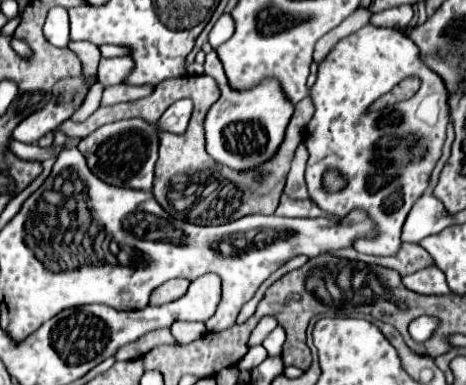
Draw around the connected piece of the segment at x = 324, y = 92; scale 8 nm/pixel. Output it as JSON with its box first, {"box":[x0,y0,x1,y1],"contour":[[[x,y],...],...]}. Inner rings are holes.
{"box":[306,23,450,255],"contour":[[[370,23],[360,31],[352,33],[350,37],[342,39],[330,51],[330,55],[318,65],[318,79],[314,83],[314,89],[310,89],[310,97],[316,107],[316,113],[306,127],[306,147],[310,151],[310,159],[306,165],[306,185],[310,199],[324,213],[338,219],[348,217],[356,209],[364,211],[374,223],[376,237],[358,237],[354,241],[354,247],[370,255],[394,255],[402,245],[400,233],[406,215],[410,213],[412,205],[422,197],[422,193],[428,189],[430,173],[442,155],[446,125],[450,119],[448,89],[444,79],[420,59],[420,49],[400,29],[376,27]],[[406,77],[420,77],[422,81],[420,89],[410,99],[384,107],[380,111],[368,111],[368,107],[378,97],[388,93],[394,85],[398,85]],[[330,167],[340,169],[348,179],[346,189],[340,193],[326,193],[322,187],[322,173]]]}

